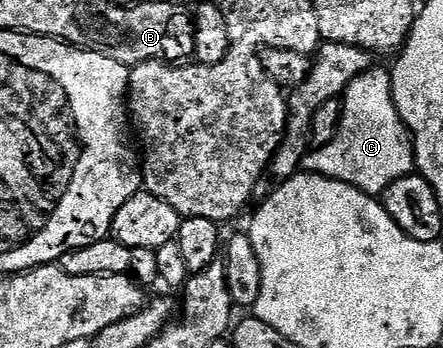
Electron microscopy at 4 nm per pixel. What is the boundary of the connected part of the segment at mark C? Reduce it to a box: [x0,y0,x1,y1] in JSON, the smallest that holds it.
[304,68,417,196]

